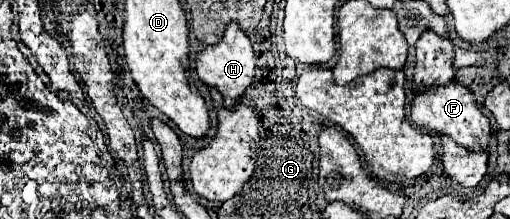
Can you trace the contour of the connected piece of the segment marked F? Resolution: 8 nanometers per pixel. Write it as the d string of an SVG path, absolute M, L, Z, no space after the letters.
M450 81L446 85L428 87L428 89L420 91L414 97L410 109L412 109L410 119L418 127L426 127L426 129L432 129L432 131L438 131L438 133L446 133L462 147L486 149L488 143L490 143L490 123L488 123L488 119L482 115L480 107L476 105L472 91L458 81Z

